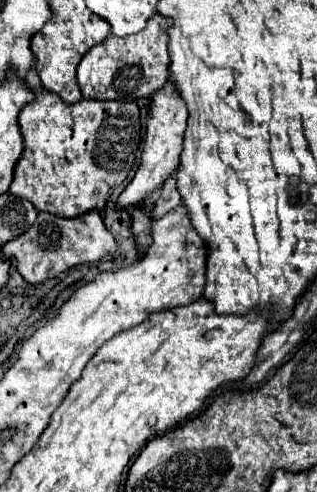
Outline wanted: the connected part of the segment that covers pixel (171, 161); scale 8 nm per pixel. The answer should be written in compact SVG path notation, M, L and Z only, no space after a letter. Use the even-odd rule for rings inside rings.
M168 80L164 88L160 88L150 102L150 116L146 124L146 138L144 138L144 148L142 148L142 162L136 170L134 180L126 186L126 190L118 198L120 208L130 208L142 204L160 184L166 182L170 172L178 168L180 164L180 154L182 154L182 142L184 142L184 130L186 130L186 120L188 120L188 110L184 100L180 98L178 90L174 88L174 82Z

